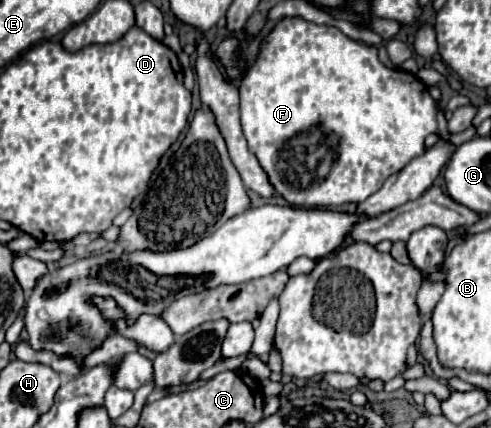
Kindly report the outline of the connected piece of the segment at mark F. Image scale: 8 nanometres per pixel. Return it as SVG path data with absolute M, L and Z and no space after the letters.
M287 17L269 33L265 45L261 47L259 57L247 69L245 77L239 83L241 95L241 127L245 137L249 139L249 149L259 159L261 167L269 175L271 185L293 205L293 207L341 207L345 203L363 203L369 195L381 189L387 177L399 173L411 159L423 153L425 137L437 131L437 117L435 117L435 101L429 95L427 87L411 73L401 69L387 69L377 59L377 47L365 45L345 37L337 27L315 25L303 21L301 17Z

